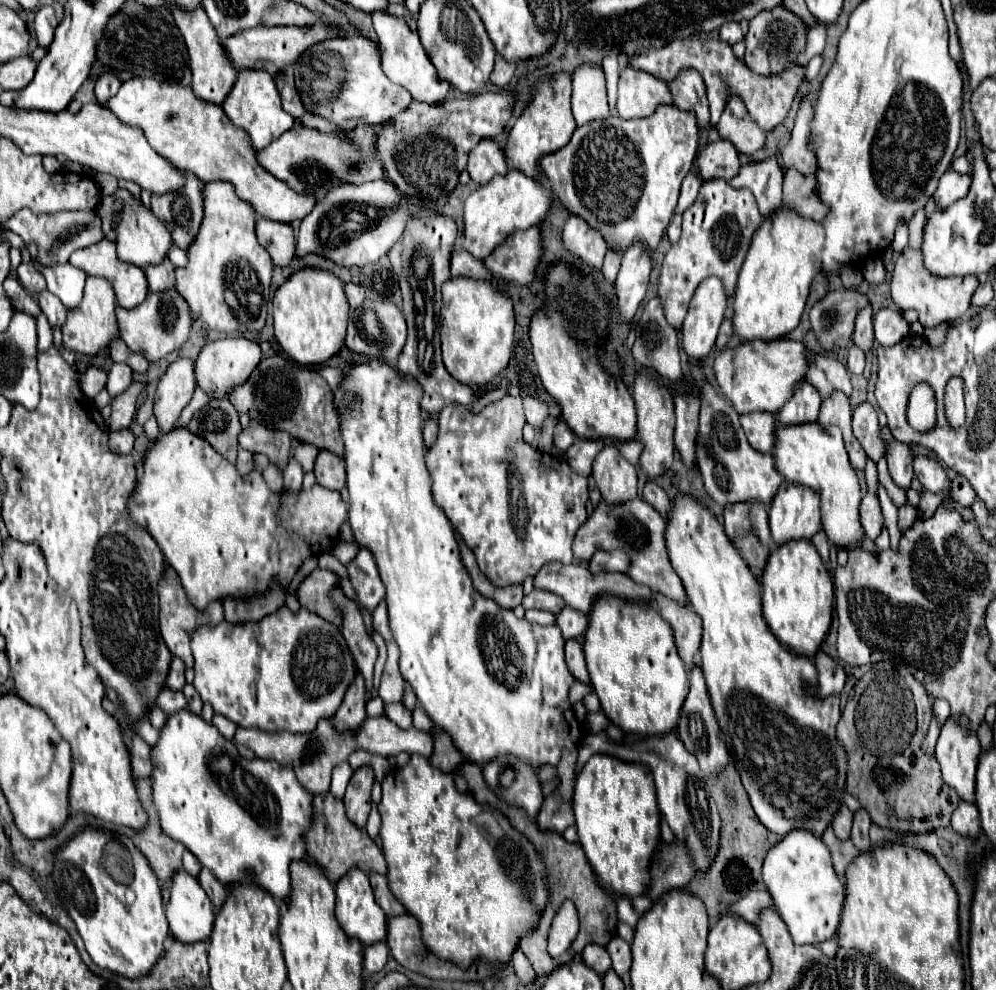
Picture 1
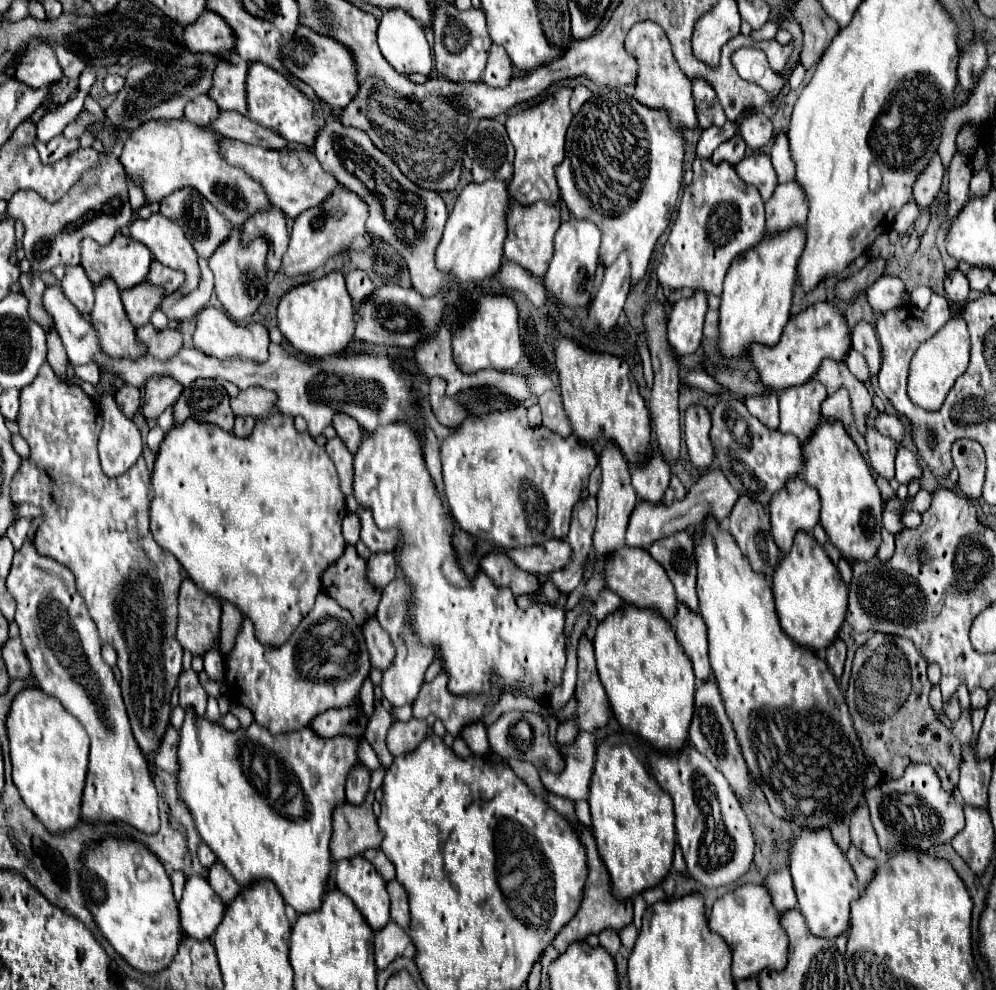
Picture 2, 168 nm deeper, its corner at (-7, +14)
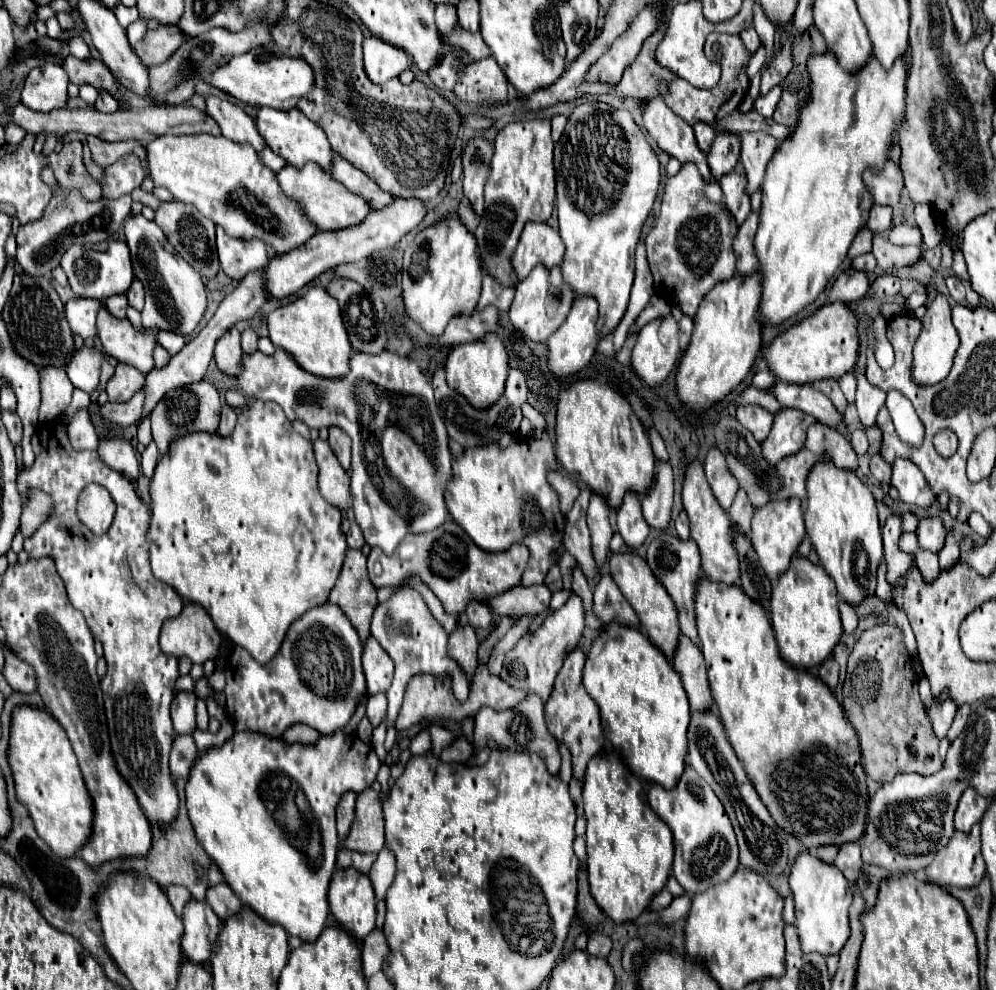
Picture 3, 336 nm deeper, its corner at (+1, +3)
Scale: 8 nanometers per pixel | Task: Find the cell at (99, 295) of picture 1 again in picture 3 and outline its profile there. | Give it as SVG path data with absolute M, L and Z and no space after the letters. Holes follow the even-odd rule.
M101 307L97 313L97 333L101 347L121 363L137 367L141 373L153 369L155 339L137 331L127 319L121 321Z

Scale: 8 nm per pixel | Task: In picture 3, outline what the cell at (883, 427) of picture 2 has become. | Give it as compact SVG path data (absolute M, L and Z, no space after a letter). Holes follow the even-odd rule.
M775 383L773 387L769 387L769 393L779 401L781 407L801 409L829 427L845 425L845 415L837 413L829 399L825 395L819 395L819 391L815 391L811 385Z

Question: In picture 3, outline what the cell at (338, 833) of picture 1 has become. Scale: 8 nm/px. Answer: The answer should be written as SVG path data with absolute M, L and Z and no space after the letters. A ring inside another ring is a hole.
M365 789L357 795L357 813L349 835L341 841L341 847L359 853L379 853L385 845L383 815L379 795Z

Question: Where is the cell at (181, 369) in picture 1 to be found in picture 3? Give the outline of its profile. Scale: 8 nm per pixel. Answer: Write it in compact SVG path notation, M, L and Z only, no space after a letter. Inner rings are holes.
M139 391L127 403L105 403L101 407L101 417L121 427L137 425L143 417L143 405L145 405L145 391Z

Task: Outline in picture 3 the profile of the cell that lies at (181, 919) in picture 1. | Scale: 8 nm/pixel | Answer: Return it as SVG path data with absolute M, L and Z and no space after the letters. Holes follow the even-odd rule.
M195 899L187 901L181 919L185 925L181 937L183 953L195 963L209 961L209 951L219 935L221 921L217 919L217 915L213 915L213 909L205 901Z

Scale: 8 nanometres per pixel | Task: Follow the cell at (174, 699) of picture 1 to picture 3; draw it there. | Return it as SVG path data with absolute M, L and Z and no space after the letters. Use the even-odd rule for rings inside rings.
M181 691L175 695L175 699L171 703L171 719L173 719L175 733L191 735L197 729L197 725L195 725L195 703L197 703L197 697L189 691Z

